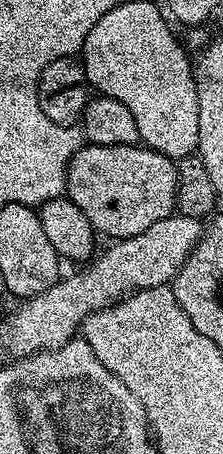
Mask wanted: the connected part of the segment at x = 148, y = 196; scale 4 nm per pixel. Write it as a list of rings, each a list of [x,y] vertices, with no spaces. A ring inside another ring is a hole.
[[[85,144],[77,149],[72,162],[68,165],[68,188],[66,196],[69,201],[73,201],[78,208],[86,215],[86,219],[90,219],[92,228],[97,234],[108,236],[108,239],[119,239],[121,237],[133,237],[134,235],[142,235],[142,231],[146,231],[146,227],[151,227],[153,223],[158,223],[158,219],[166,219],[173,216],[176,209],[176,161],[168,157],[165,153],[160,153],[157,149],[150,149],[143,144],[138,145],[90,145]]]

